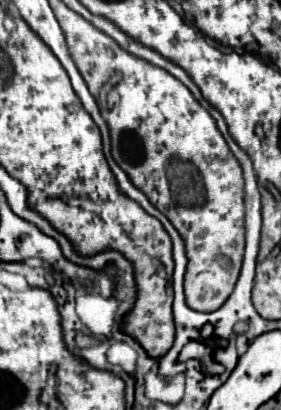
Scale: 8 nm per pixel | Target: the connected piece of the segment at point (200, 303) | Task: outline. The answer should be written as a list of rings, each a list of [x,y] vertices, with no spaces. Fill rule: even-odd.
[[[118,46],[118,52],[116,52],[116,62],[114,60],[108,60],[108,66],[106,68],[98,68],[98,70],[104,70],[104,72],[98,72],[100,76],[96,78],[86,78],[86,84],[88,89],[94,98],[98,98],[98,92],[100,88],[118,72],[124,74],[124,78],[112,88],[112,94],[108,94],[108,100],[104,100],[102,108],[102,114],[104,114],[104,120],[108,122],[108,128],[110,128],[110,140],[112,140],[112,158],[116,160],[116,164],[128,174],[128,178],[132,178],[132,184],[142,190],[144,194],[148,194],[148,200],[172,222],[172,226],[176,226],[178,234],[184,238],[184,248],[186,248],[186,258],[188,258],[188,266],[186,266],[186,274],[184,274],[184,296],[186,296],[186,304],[192,308],[192,310],[198,310],[198,312],[214,312],[218,310],[226,300],[228,296],[232,294],[234,290],[234,284],[238,280],[238,274],[240,274],[240,266],[242,266],[242,256],[244,256],[244,178],[242,178],[242,168],[238,164],[238,160],[234,158],[234,154],[230,152],[224,136],[220,134],[218,126],[216,126],[216,120],[208,114],[206,108],[200,106],[200,102],[196,102],[196,98],[192,98],[192,92],[180,82],[176,80],[172,74],[168,74],[166,70],[138,58],[138,56],[132,56],[128,54],[126,50],[122,50]]]

